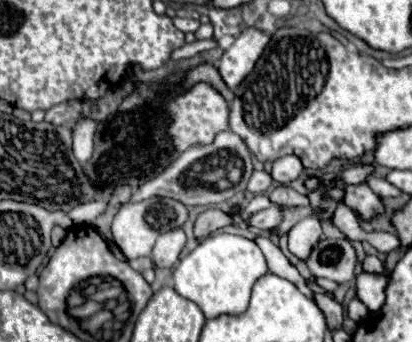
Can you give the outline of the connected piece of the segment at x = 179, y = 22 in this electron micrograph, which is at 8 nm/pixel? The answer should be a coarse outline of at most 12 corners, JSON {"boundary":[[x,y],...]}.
{"boundary":[[173,18],[181,32],[197,32],[199,20]]}

